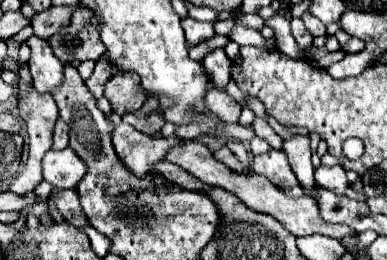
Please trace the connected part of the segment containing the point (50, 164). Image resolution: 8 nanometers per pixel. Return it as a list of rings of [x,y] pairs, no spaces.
[[[70,148],[58,152],[56,150],[46,152],[42,160],[42,168],[44,168],[44,180],[60,188],[76,188],[80,178],[88,170],[80,160],[80,156]]]

